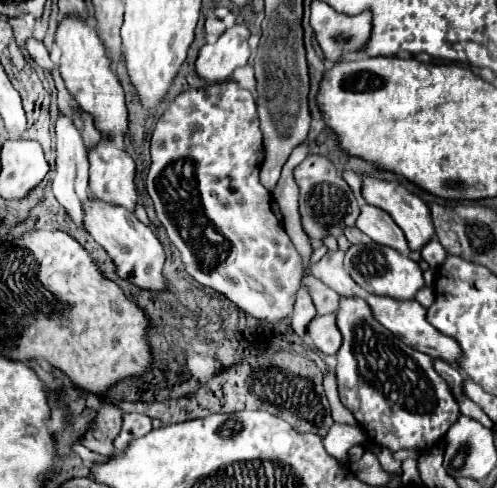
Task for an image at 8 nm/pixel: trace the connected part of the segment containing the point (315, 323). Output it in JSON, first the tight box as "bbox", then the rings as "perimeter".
{"bbox":[306,314,342,354],"perimeter":[[[336,314],[314,316],[306,328],[310,344],[322,354],[336,354],[342,342],[342,334],[336,328]]]}

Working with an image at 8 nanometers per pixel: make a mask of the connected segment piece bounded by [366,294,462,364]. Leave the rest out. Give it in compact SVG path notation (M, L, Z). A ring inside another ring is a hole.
M370 294L366 298L366 302L370 304L372 312L374 312L374 318L384 326L388 328L394 336L398 336L402 342L406 342L408 346L432 356L432 358L442 358L450 364L456 364L458 360L458 354L462 354L462 350L458 350L458 344L450 338L450 336L444 336L440 334L434 326L428 324L426 320L426 308L420 306L416 300L394 300L390 296L374 296Z

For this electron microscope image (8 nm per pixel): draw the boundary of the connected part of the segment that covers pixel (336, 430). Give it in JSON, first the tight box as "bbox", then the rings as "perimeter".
{"bbox":[324,424,366,464],"perimeter":[[[334,424],[324,438],[324,448],[340,464],[348,464],[350,462],[348,450],[356,444],[362,444],[362,440],[366,440],[366,434],[362,428],[348,426],[348,424]]]}

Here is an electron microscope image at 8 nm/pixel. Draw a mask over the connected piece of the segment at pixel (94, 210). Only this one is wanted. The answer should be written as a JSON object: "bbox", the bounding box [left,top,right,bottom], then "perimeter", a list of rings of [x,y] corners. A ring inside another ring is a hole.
{"bbox":[82,196,166,290],"perimeter":[[[90,196],[88,202],[82,202],[82,210],[84,210],[84,218],[82,218],[84,228],[112,256],[120,278],[132,282],[138,288],[164,290],[166,282],[162,276],[162,266],[164,266],[166,254],[150,226],[142,224],[134,216],[134,212],[128,212],[126,208],[110,202],[102,202],[94,196]]]}

